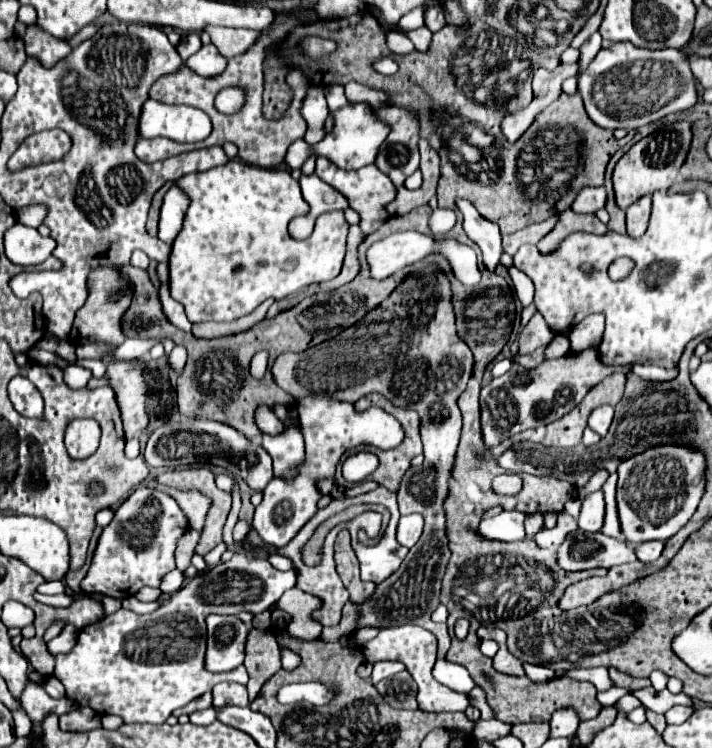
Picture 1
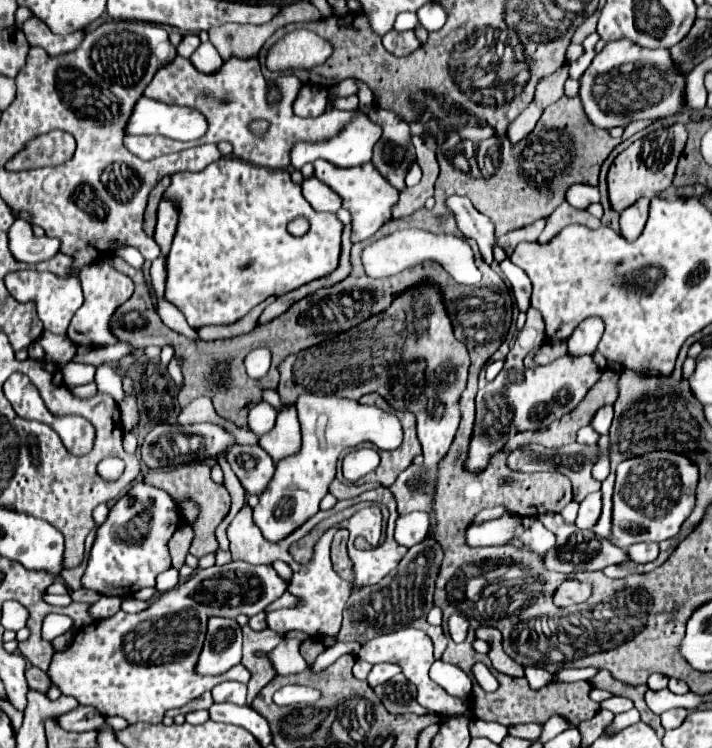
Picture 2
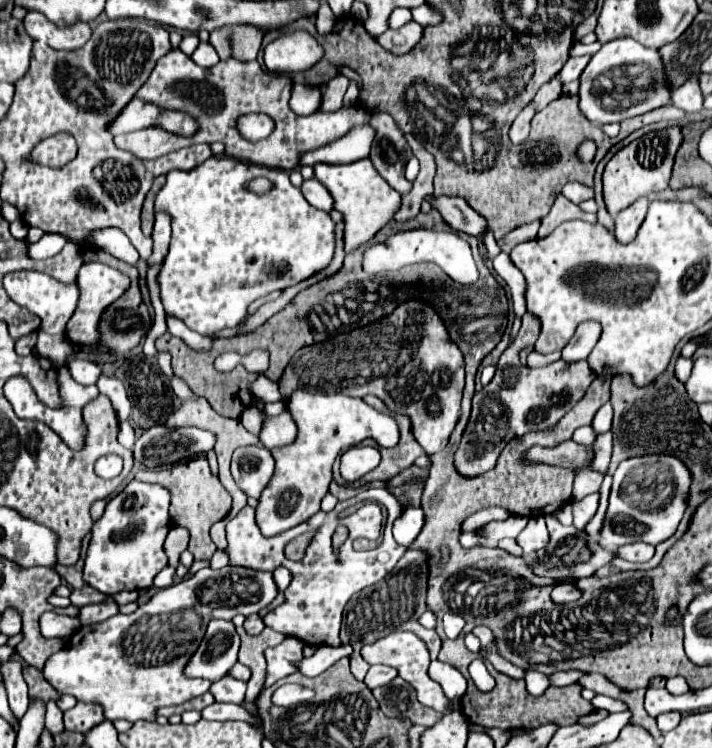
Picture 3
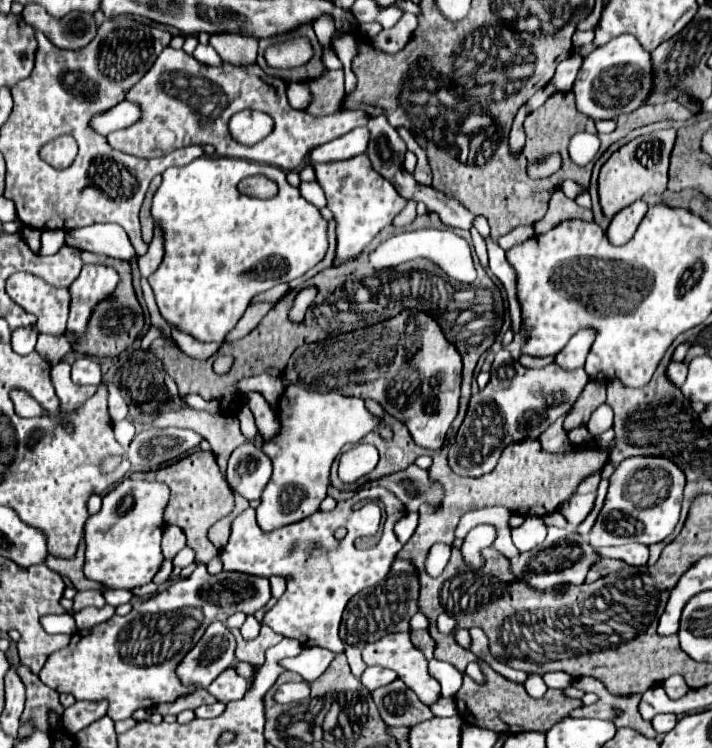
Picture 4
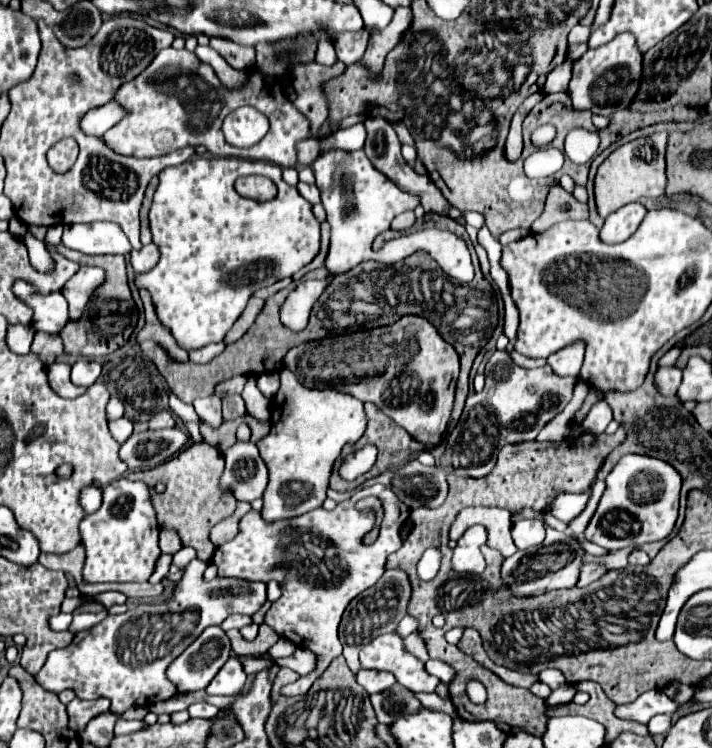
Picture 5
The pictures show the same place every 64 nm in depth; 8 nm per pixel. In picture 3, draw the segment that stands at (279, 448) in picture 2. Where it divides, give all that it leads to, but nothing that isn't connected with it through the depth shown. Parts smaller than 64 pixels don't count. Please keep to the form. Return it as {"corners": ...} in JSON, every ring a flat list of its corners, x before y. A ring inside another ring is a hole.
{"corners":[[284,410,284,416,264,416,260,442,270,450,276,446,286,446,296,438,296,424,290,418,290,412]]}

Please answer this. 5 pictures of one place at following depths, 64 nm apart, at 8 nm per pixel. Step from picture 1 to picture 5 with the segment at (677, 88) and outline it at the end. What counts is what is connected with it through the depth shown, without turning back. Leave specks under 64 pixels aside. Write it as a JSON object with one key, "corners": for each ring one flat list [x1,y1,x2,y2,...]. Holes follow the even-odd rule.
{"corners":[[620,34,612,42,588,50,578,60,572,62,572,80,568,86,568,94,572,98,572,106,576,110,590,110,592,114,612,116,616,110,628,108,634,98,642,72,642,54,634,44,634,36]]}

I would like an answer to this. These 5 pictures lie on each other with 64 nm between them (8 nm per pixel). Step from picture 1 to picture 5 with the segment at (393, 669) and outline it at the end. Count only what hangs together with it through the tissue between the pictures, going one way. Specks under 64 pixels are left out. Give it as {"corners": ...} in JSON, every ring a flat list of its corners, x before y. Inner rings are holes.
{"corners":[[360,670,356,674,356,682,368,692,368,694,376,694,376,692,386,692,390,690,396,680,390,672,378,672,378,670]]}

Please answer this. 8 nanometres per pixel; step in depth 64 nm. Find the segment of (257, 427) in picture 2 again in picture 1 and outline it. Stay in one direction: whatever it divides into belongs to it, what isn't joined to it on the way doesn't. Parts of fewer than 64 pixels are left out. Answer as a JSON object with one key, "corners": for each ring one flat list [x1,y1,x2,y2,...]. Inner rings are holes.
{"corners":[[260,406,256,410,256,426,264,434,278,434,282,430,282,422,272,410,268,410,268,406]]}

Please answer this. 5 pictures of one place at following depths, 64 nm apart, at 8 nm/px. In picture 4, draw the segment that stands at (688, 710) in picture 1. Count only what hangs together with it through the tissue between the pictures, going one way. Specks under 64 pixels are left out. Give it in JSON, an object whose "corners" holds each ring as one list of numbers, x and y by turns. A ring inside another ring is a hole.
{"corners":[[658,714,652,718,652,726,656,732,670,732,676,726,676,716,674,714]]}

